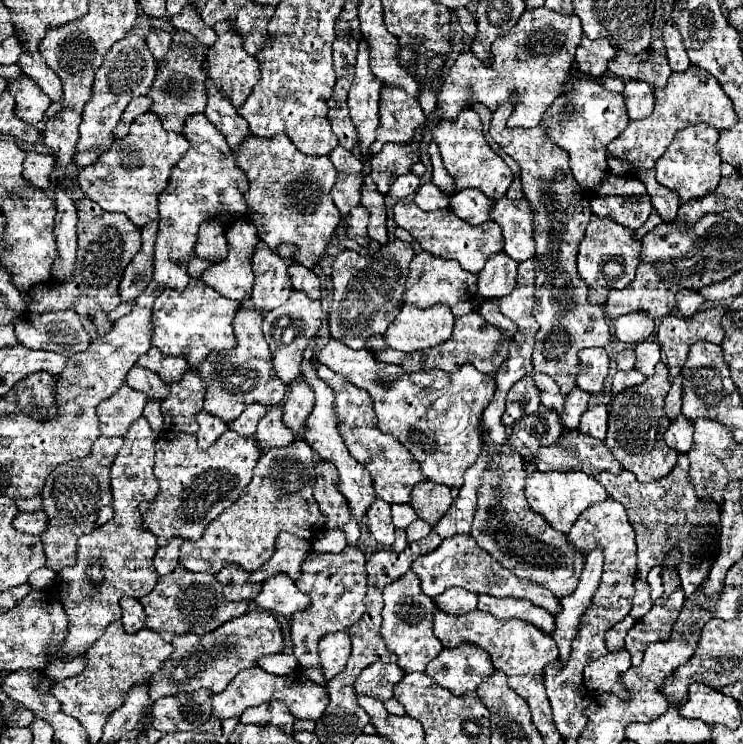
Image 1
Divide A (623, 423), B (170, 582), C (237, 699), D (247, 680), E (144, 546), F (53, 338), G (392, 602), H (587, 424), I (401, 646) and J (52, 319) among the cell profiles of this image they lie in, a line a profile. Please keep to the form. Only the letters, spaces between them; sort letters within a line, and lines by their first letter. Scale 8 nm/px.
A
B
C D
E
F J
G I
H

